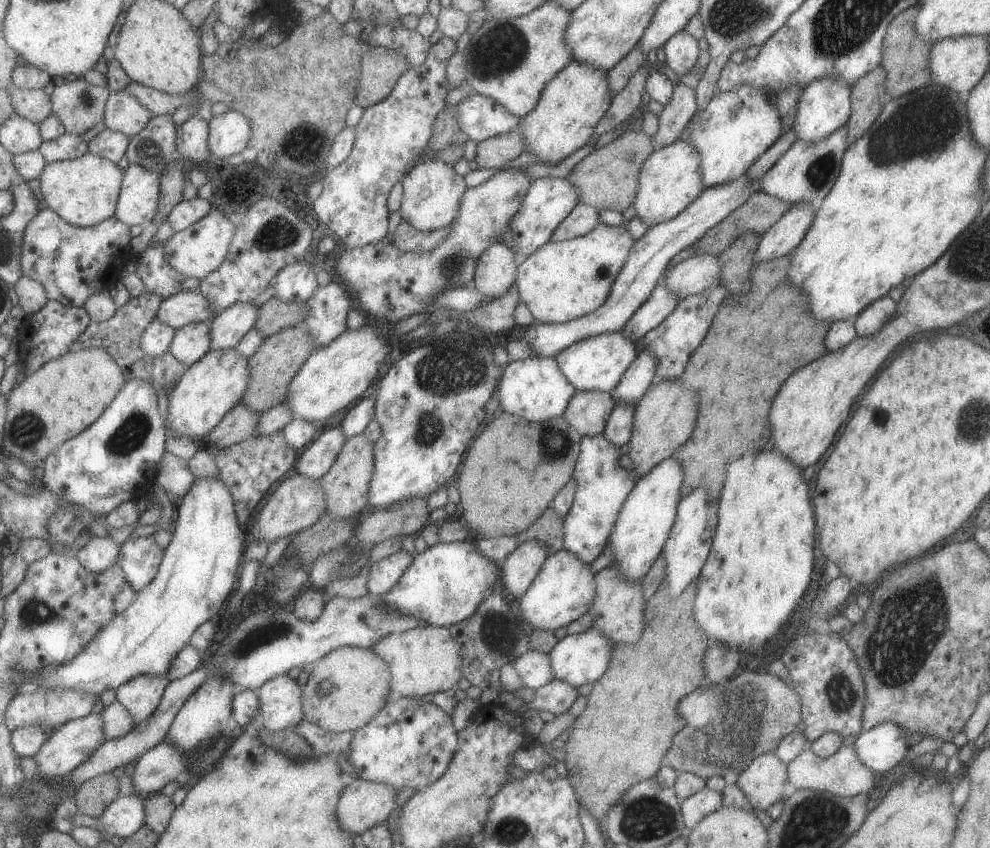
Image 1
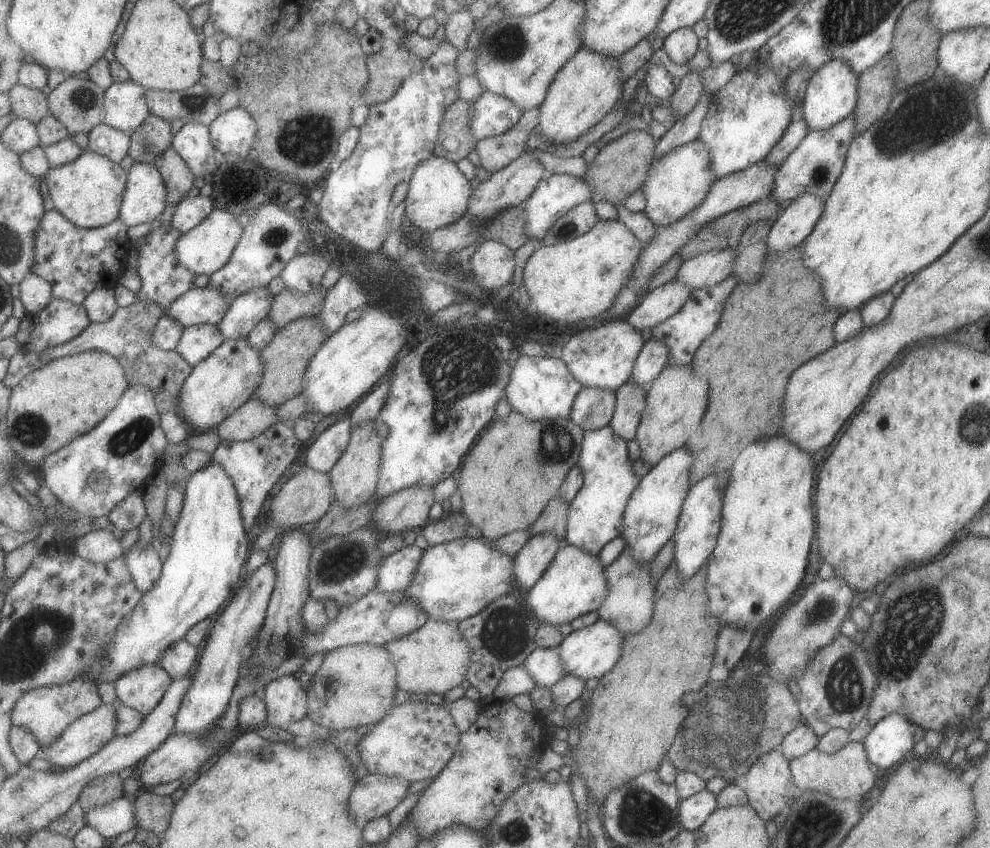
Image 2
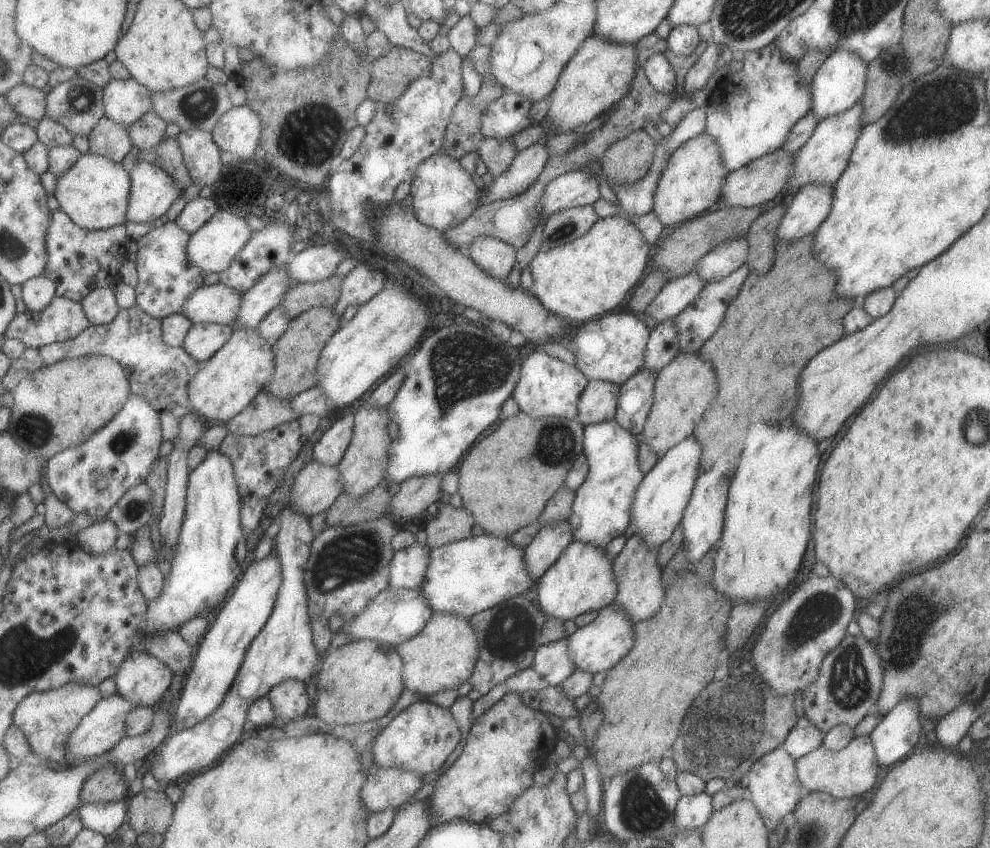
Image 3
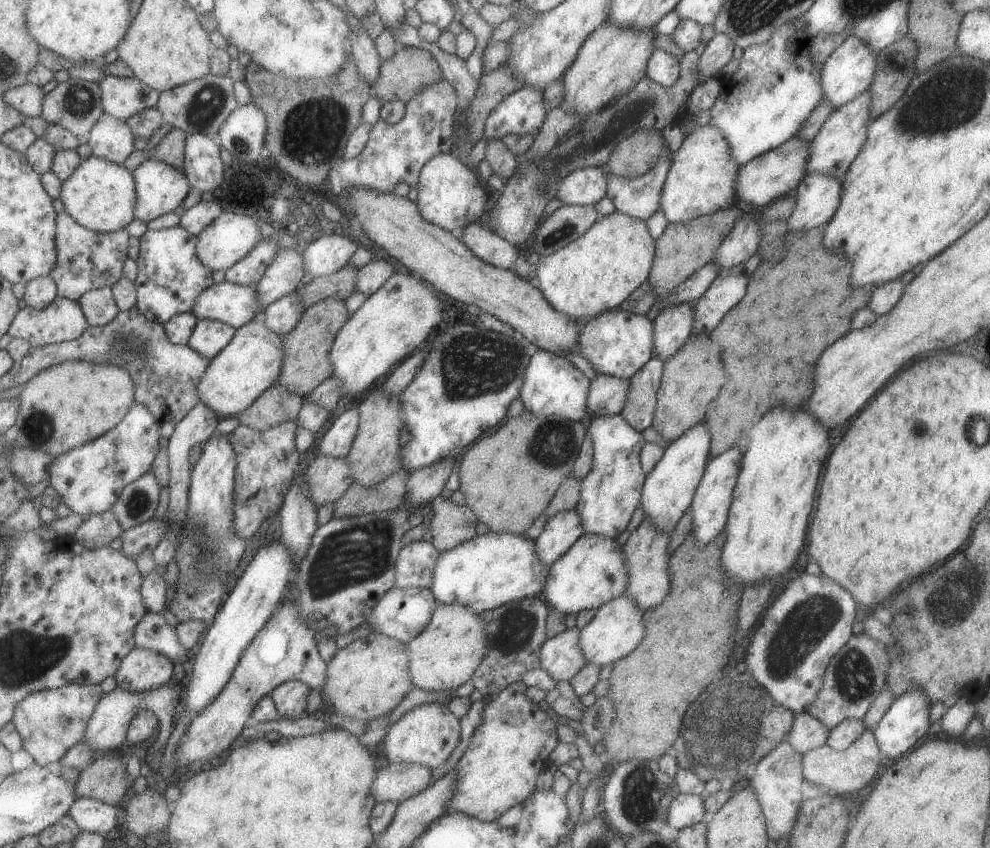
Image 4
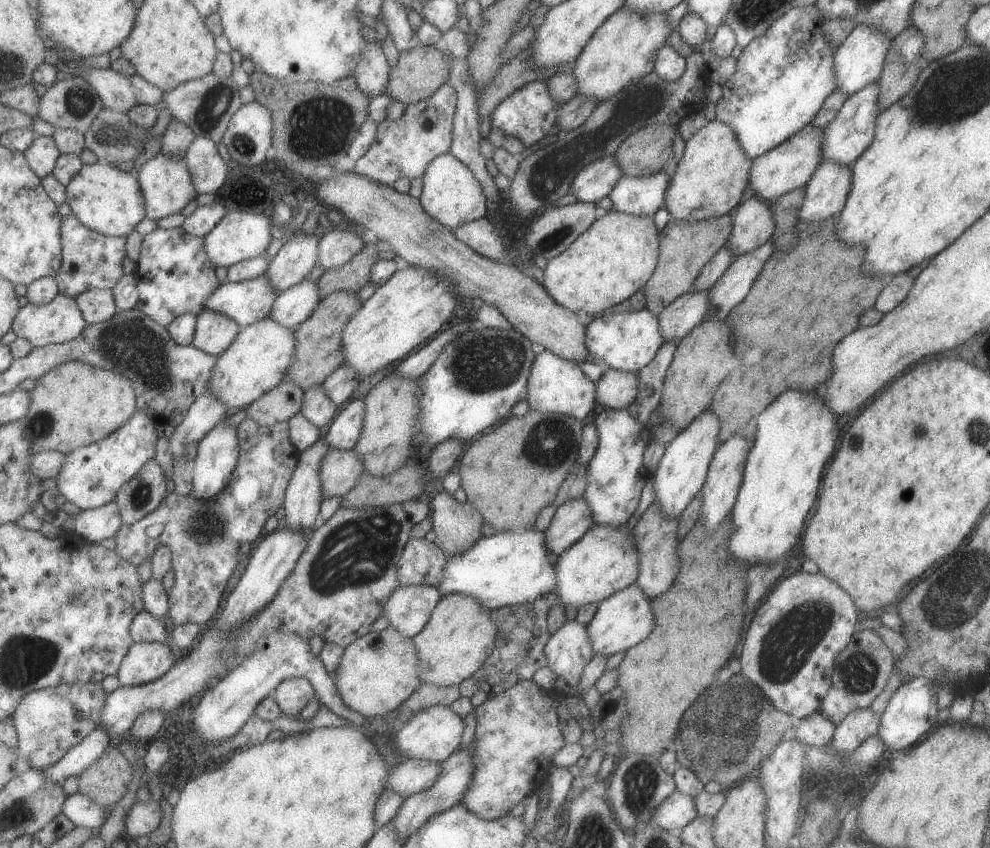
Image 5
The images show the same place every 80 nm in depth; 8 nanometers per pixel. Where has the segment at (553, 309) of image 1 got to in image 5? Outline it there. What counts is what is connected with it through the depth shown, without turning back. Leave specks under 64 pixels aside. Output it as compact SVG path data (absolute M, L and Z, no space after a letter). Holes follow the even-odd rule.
M609 210L596 219L559 256L547 261L543 269L543 288L557 304L583 314L601 314L610 306L641 291L658 262L658 231L653 216L635 216Z

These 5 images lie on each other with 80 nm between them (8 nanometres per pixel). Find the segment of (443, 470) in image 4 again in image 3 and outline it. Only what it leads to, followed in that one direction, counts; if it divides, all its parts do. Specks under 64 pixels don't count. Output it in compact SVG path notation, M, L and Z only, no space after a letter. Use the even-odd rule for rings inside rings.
M437 473L427 476L414 476L403 481L400 486L402 494L392 498L391 516L403 524L417 520L433 502L437 501L443 475Z

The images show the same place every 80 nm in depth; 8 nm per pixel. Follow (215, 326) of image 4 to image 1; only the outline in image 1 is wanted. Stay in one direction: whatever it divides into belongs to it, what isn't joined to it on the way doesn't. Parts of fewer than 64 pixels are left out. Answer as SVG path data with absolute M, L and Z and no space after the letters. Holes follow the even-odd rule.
M209 322L179 327L170 352L188 367L201 360L212 349L212 325Z

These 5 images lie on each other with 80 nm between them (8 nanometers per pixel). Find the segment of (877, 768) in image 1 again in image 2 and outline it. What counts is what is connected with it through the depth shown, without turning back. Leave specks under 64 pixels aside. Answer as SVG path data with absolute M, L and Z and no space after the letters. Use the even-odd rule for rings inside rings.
M894 712L879 719L861 741L871 766L885 770L905 758L916 743L914 729L903 713Z

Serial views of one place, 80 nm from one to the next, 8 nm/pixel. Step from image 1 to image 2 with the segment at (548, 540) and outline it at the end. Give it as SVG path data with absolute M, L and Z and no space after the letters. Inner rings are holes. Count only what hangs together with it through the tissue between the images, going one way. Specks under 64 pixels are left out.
M556 494L543 507L535 522L530 526L532 535L544 532L554 532L557 538L564 542L564 534L566 531L566 514L568 504Z

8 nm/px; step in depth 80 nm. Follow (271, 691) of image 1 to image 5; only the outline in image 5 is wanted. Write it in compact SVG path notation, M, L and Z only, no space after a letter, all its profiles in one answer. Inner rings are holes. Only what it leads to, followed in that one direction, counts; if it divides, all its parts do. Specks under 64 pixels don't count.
M305 677L285 679L273 692L275 700L282 706L285 715L299 717L299 712L317 697L316 686Z

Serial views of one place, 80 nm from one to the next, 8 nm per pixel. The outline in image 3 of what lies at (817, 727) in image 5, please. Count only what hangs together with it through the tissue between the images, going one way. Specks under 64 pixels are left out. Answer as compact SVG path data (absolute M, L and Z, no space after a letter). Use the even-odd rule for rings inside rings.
M800 713L781 746L794 759L798 759L821 745L823 737L824 734L804 714Z

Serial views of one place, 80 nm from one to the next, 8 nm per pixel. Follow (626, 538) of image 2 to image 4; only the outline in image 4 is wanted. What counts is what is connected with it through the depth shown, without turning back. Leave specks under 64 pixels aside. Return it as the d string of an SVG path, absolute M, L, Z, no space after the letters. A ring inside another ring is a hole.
M694 424L681 436L672 440L664 448L661 458L646 474L640 492L640 505L643 508L643 516L656 529L670 533L676 522L689 508L691 499L703 476L705 465L710 458L711 434L705 424Z

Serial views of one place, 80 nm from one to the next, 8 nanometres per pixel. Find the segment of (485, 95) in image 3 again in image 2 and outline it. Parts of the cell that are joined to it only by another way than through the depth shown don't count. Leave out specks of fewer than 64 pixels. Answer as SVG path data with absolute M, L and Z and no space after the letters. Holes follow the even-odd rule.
M458 99L446 110L435 145L438 157L456 163L475 148L477 140L468 125L472 102Z

